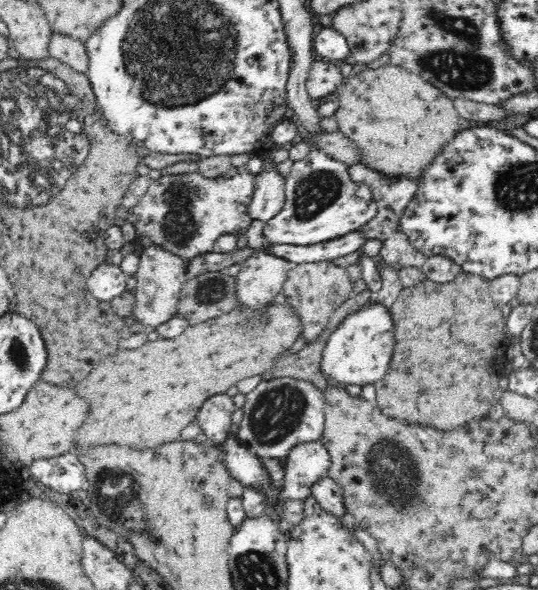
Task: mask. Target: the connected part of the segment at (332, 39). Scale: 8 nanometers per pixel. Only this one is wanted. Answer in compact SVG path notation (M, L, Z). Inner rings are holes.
M324 27L313 39L317 58L324 61L343 63L350 60L350 45L346 38L333 27Z

